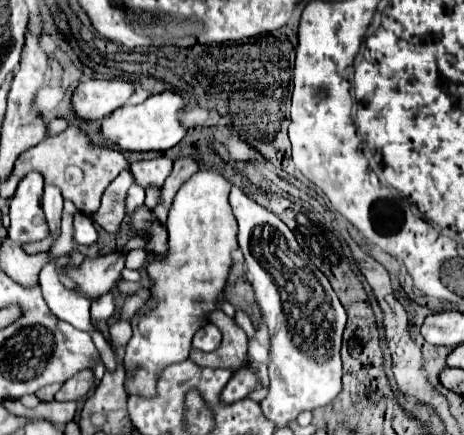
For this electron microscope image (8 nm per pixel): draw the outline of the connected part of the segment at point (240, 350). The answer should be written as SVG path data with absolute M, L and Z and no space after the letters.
M215 310L207 314L207 322L215 324L222 334L222 349L217 352L205 353L197 348L191 348L189 358L203 368L241 368L247 364L247 336L245 332L231 322L229 316Z

